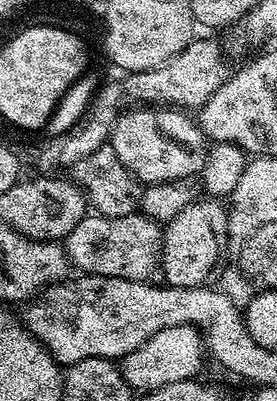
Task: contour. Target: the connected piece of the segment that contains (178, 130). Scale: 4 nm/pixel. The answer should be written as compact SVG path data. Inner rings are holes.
M132 106L120 112L110 137L118 162L144 186L188 182L199 177L210 144L199 123L188 116L191 115L187 111L171 106Z

